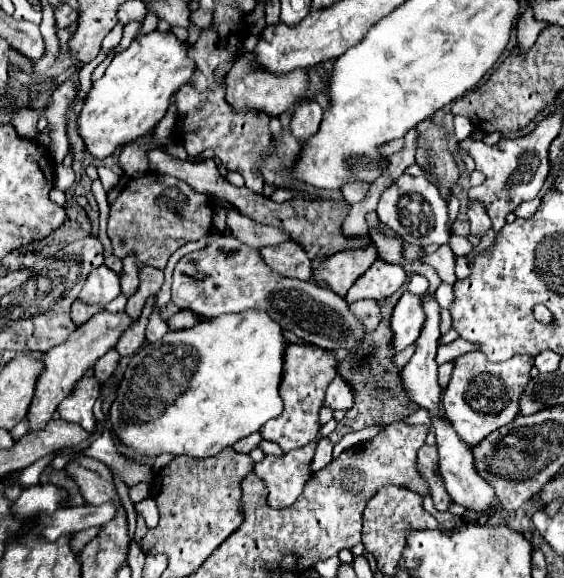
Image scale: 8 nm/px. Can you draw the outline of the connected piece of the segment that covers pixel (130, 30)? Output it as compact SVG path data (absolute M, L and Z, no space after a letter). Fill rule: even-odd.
M129 21L127 25L125 25L125 31L123 31L123 39L121 39L121 43L119 43L119 47L117 47L117 51L123 51L123 49L127 49L127 45L137 37L137 33L141 31L141 21Z

